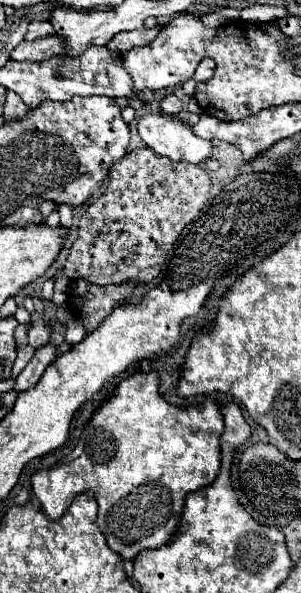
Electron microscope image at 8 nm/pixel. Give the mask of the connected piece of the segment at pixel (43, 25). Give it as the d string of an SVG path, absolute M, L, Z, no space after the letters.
M42 20L42 22L30 22L28 32L26 32L26 40L32 42L32 40L44 38L44 36L52 36L52 34L56 34L56 32L54 32L54 28L52 28L50 22L46 22L46 20Z

